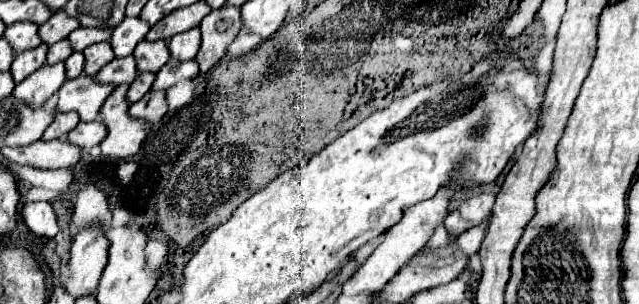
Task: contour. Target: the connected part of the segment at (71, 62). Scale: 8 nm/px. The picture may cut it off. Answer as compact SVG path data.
M75 51L71 53L71 57L67 57L65 61L65 69L67 69L67 79L75 79L83 73L83 53Z

